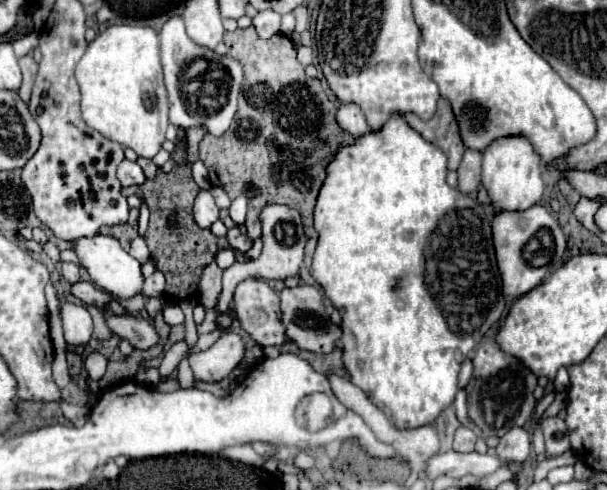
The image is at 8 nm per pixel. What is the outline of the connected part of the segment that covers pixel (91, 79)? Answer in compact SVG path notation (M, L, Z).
M110 25L88 43L86 53L76 65L76 81L82 93L82 117L88 127L100 131L104 137L134 149L140 157L152 159L164 143L164 133L168 127L168 95L164 87L162 63L160 63L160 43L158 33L152 27L136 25Z

